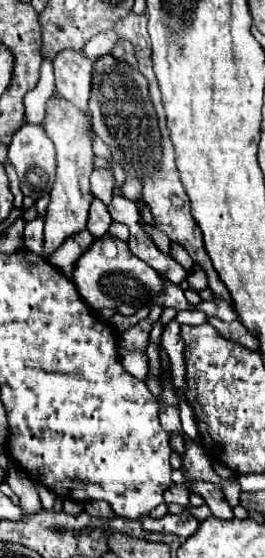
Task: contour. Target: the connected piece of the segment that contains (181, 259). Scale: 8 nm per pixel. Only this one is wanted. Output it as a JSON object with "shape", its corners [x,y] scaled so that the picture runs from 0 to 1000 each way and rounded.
{"shape":[[[645,437],[645,459],[706,484],[706,487],[721,487],[721,477],[728,477],[728,466],[721,466],[721,459],[698,452],[698,444],[683,444],[675,437]]]}

